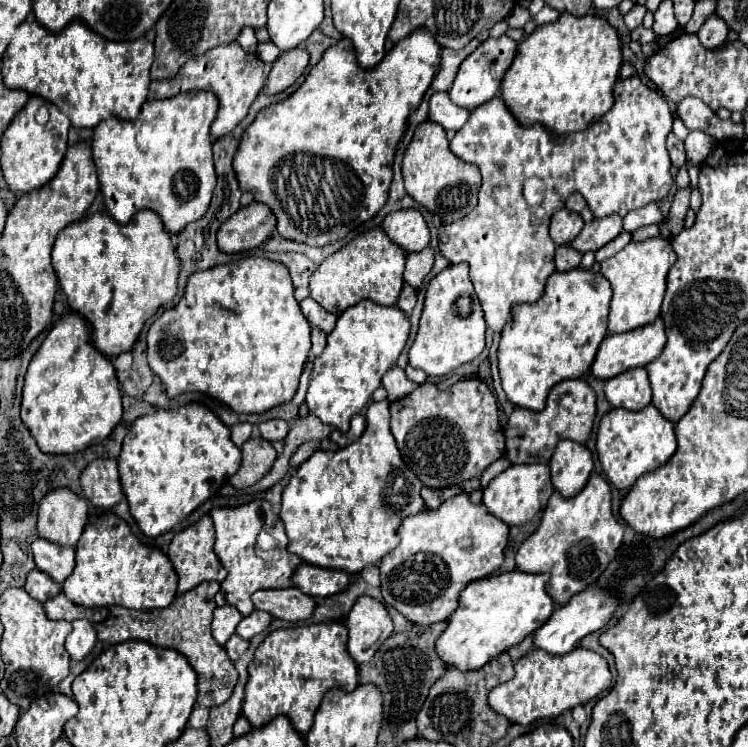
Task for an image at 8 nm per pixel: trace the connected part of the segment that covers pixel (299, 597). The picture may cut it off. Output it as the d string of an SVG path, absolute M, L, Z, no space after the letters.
M294 587L256 591L252 595L252 603L254 609L266 611L274 619L284 619L284 621L304 621L312 615L312 609L316 605L312 597Z

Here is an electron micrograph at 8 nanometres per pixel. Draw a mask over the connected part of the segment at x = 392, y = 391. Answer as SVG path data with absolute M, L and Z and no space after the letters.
M392 367L382 377L382 385L388 391L388 401L398 401L398 399L406 397L408 393L412 393L418 387L416 383L412 383L410 379L406 379L404 369L400 369L400 367Z

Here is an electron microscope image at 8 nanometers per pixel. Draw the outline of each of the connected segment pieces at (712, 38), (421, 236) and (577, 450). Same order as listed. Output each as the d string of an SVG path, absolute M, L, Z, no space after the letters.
M712 15L710 19L706 19L706 23L700 27L700 31L696 35L698 35L698 39L700 39L700 43L704 47L716 49L716 47L720 47L726 41L728 25L718 15Z
M400 209L400 211L388 213L384 217L382 229L406 253L422 251L430 243L428 225L426 225L426 221L418 209Z
M558 441L550 459L552 485L562 493L562 497L574 497L586 485L592 467L592 453L586 445L576 441Z

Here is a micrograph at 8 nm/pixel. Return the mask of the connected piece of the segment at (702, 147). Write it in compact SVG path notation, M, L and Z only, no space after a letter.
M692 131L688 135L688 139L684 141L684 145L686 145L686 161L700 165L712 153L712 149L716 147L716 139L708 137L706 133Z

